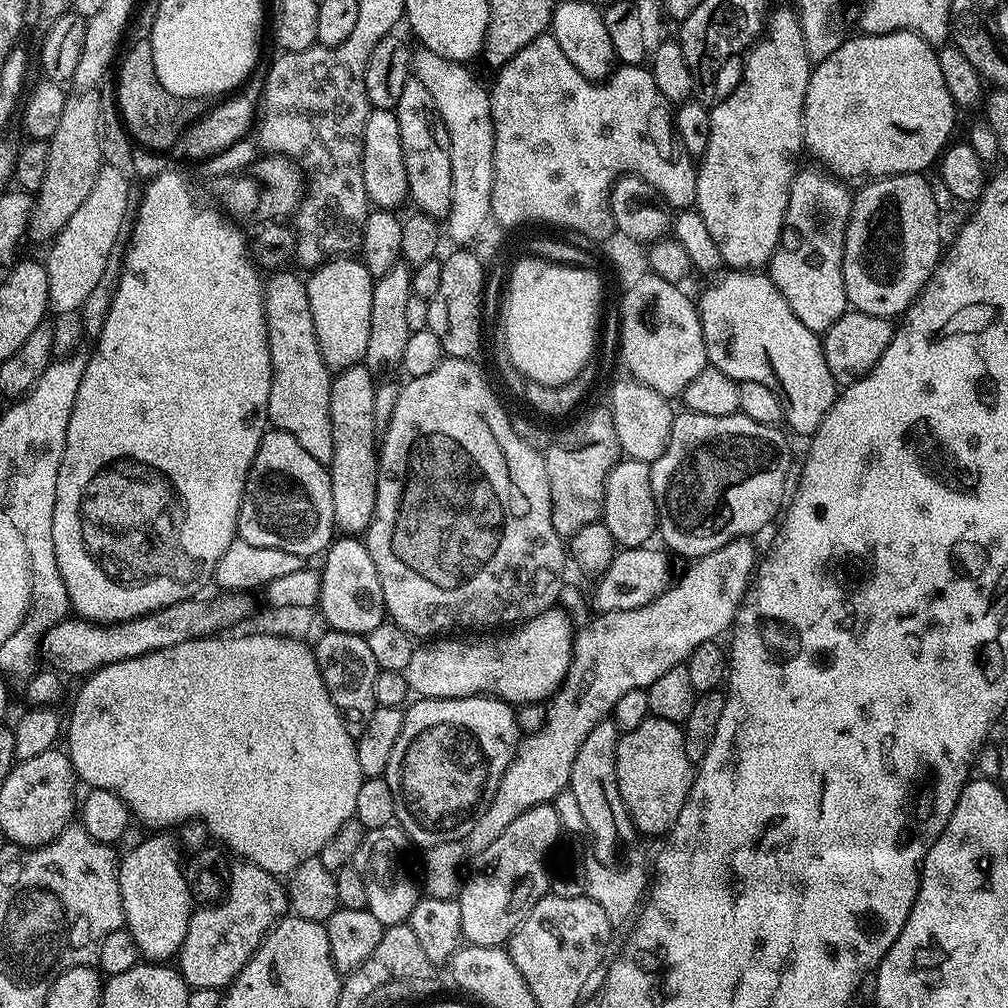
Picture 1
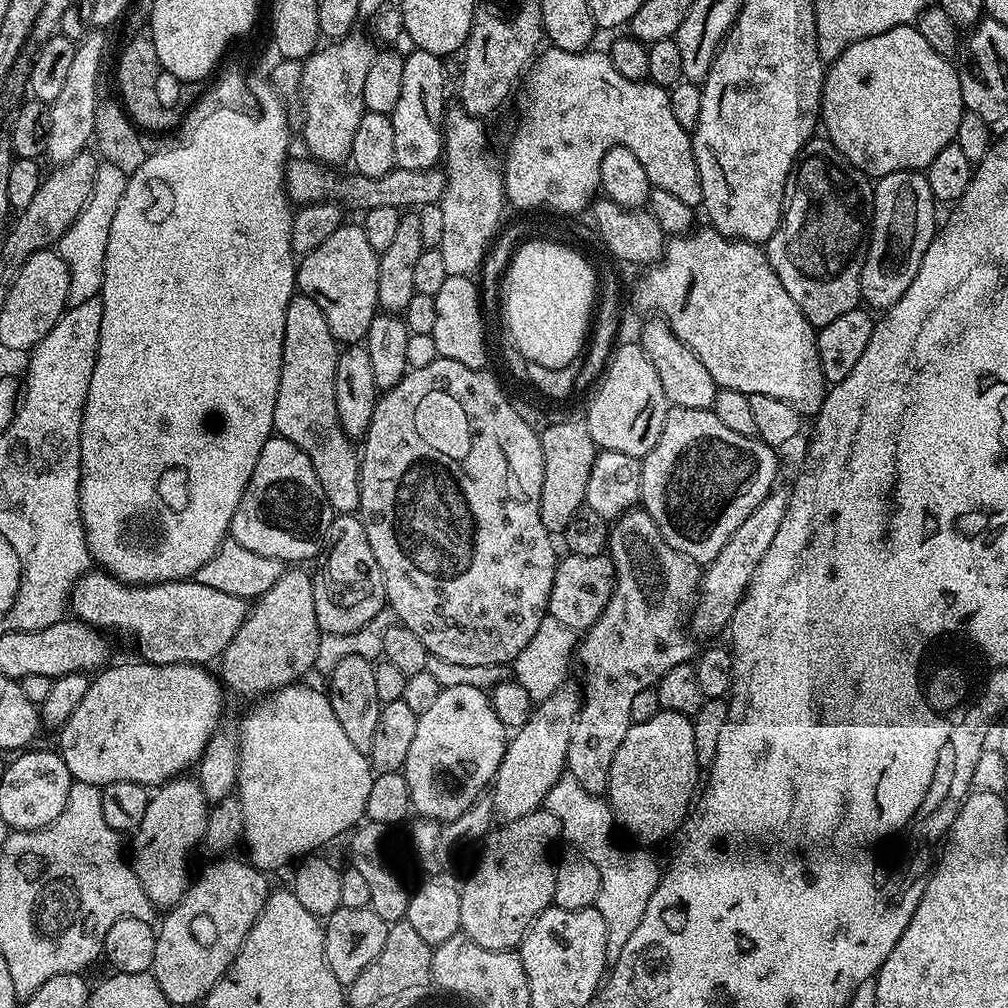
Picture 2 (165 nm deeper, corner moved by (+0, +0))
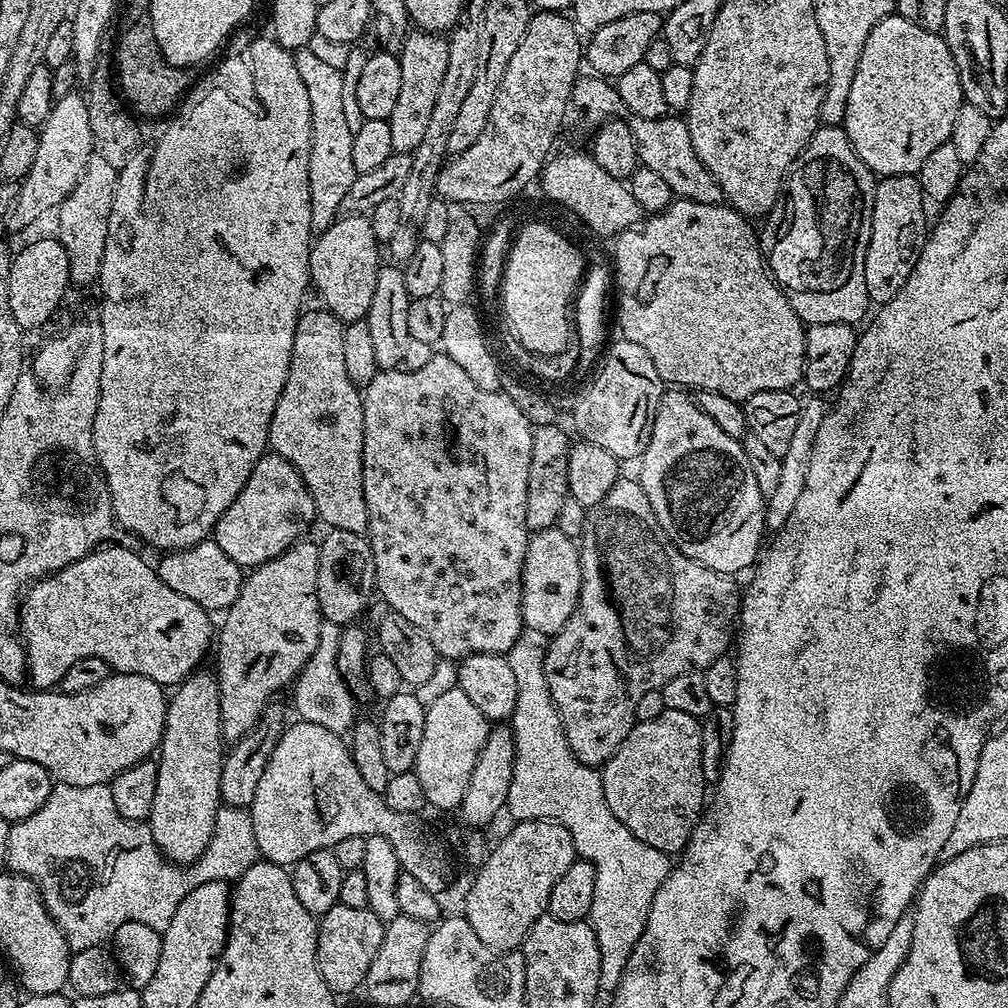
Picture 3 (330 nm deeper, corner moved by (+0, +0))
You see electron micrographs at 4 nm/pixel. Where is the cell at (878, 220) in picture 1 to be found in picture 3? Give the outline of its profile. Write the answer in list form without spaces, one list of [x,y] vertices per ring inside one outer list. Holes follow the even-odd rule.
[[[885,176],[876,185],[874,210],[872,211],[872,233],[866,250],[866,294],[873,305],[890,302],[918,262],[918,254],[930,231],[930,216],[924,213],[926,201],[916,176]]]

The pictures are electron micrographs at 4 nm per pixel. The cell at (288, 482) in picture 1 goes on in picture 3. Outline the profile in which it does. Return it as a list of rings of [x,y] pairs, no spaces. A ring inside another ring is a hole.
[[[269,451],[254,466],[238,498],[222,514],[214,529],[214,539],[241,568],[251,570],[297,543],[316,519],[314,498],[300,471],[277,452]]]

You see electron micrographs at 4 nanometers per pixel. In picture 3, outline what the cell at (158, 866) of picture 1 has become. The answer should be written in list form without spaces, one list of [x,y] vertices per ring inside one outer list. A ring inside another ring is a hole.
[[[197,670],[171,693],[168,713],[164,719],[164,737],[158,749],[158,794],[154,794],[154,810],[150,810],[147,825],[152,829],[154,842],[160,852],[172,863],[181,866],[193,864],[212,840],[216,825],[216,811],[221,808],[220,779],[226,755],[226,741],[222,734],[220,717],[220,686],[211,671]]]

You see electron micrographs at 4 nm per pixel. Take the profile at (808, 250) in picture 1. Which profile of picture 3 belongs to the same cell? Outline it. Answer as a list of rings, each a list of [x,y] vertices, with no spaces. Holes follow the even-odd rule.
[[[824,124],[817,128],[798,158],[792,161],[786,177],[788,205],[784,208],[776,241],[773,242],[772,249],[767,249],[766,263],[772,279],[780,285],[784,297],[790,302],[790,306],[794,306],[798,318],[805,325],[842,322],[856,326],[869,315],[870,301],[866,294],[864,263],[872,233],[877,183],[877,177],[853,150],[843,127],[834,124]]]

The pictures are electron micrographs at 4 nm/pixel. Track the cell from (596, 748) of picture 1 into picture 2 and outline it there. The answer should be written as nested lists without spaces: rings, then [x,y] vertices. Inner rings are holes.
[[[640,506],[619,516],[608,533],[606,552],[616,571],[616,585],[612,588],[610,602],[606,602],[602,614],[587,628],[578,644],[578,661],[584,667],[584,688],[580,713],[576,716],[576,725],[568,743],[566,765],[570,775],[588,792],[595,794],[607,793],[610,762],[614,762],[614,750],[622,746],[622,738],[626,738],[626,730],[630,730],[633,723],[630,702],[634,702],[638,690],[655,686],[666,670],[689,663],[698,652],[686,627],[686,613],[698,592],[698,572],[695,572],[693,561],[681,556],[674,546],[666,542],[666,538],[662,538],[654,518],[650,518],[650,514]]]

